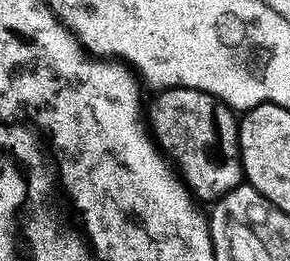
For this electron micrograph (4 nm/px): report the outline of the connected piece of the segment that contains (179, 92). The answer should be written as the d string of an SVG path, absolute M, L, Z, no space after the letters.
M163 88L156 93L153 101L147 104L147 128L152 139L159 145L162 153L171 161L176 175L185 182L185 187L198 201L216 202L232 188L242 183L241 147L237 126L238 117L234 109L216 100L211 94L194 88Z

